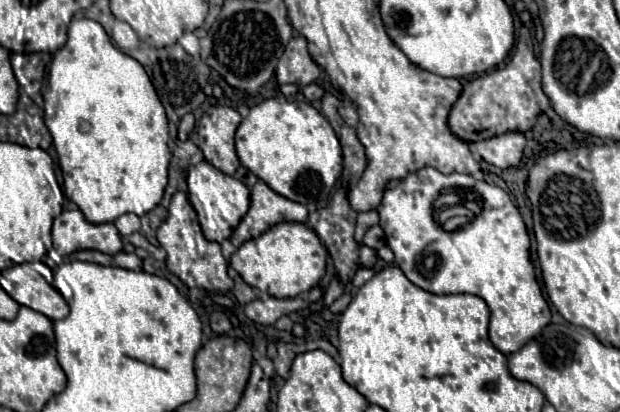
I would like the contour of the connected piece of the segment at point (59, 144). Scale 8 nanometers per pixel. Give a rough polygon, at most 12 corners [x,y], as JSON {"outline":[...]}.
{"outline":[[73,18],[45,124],[93,224],[161,202],[172,158],[147,72]]}

